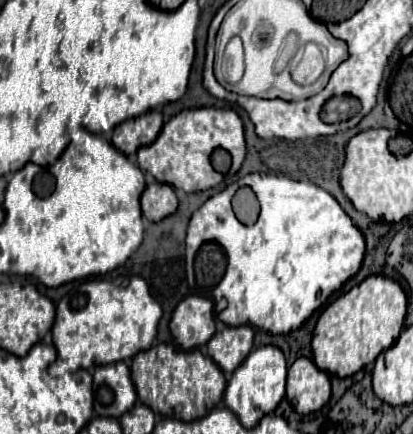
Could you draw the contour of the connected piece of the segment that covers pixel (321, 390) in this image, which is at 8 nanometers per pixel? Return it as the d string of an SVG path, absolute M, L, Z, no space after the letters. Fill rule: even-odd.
M298 358L288 368L286 398L298 414L320 410L330 400L330 376L308 358Z

